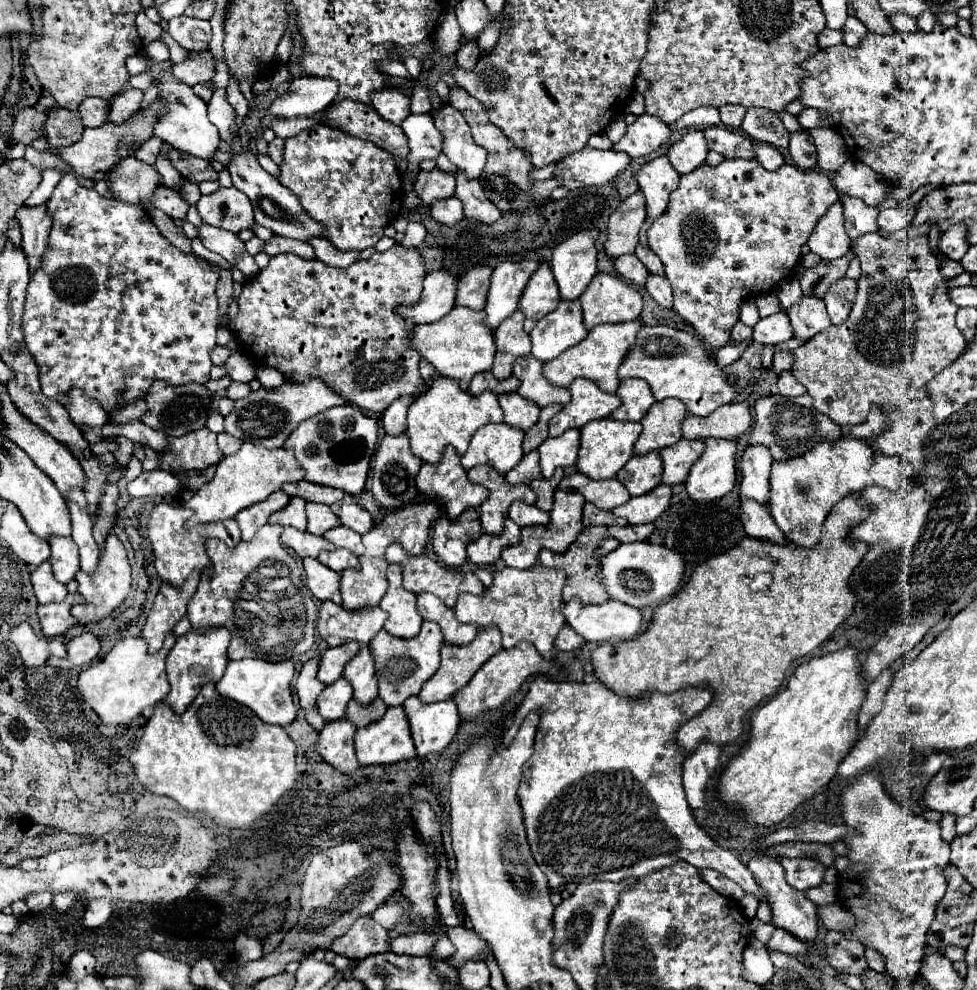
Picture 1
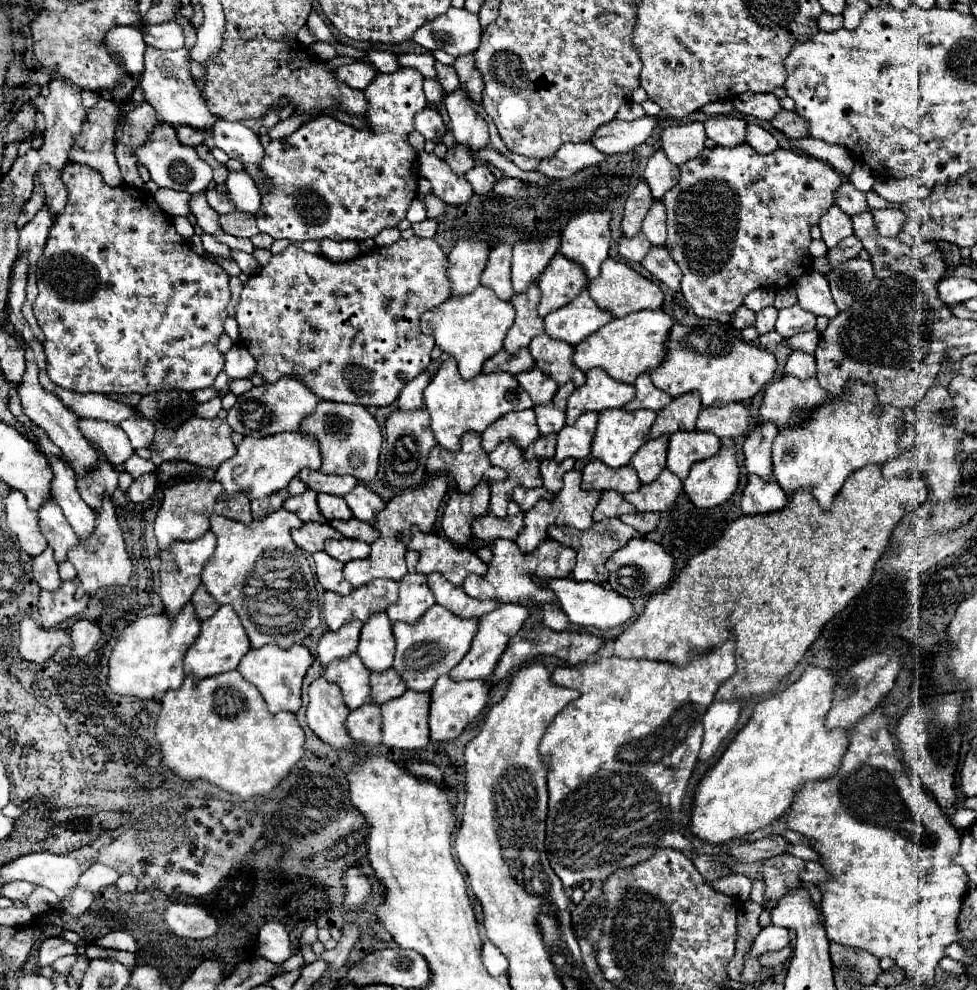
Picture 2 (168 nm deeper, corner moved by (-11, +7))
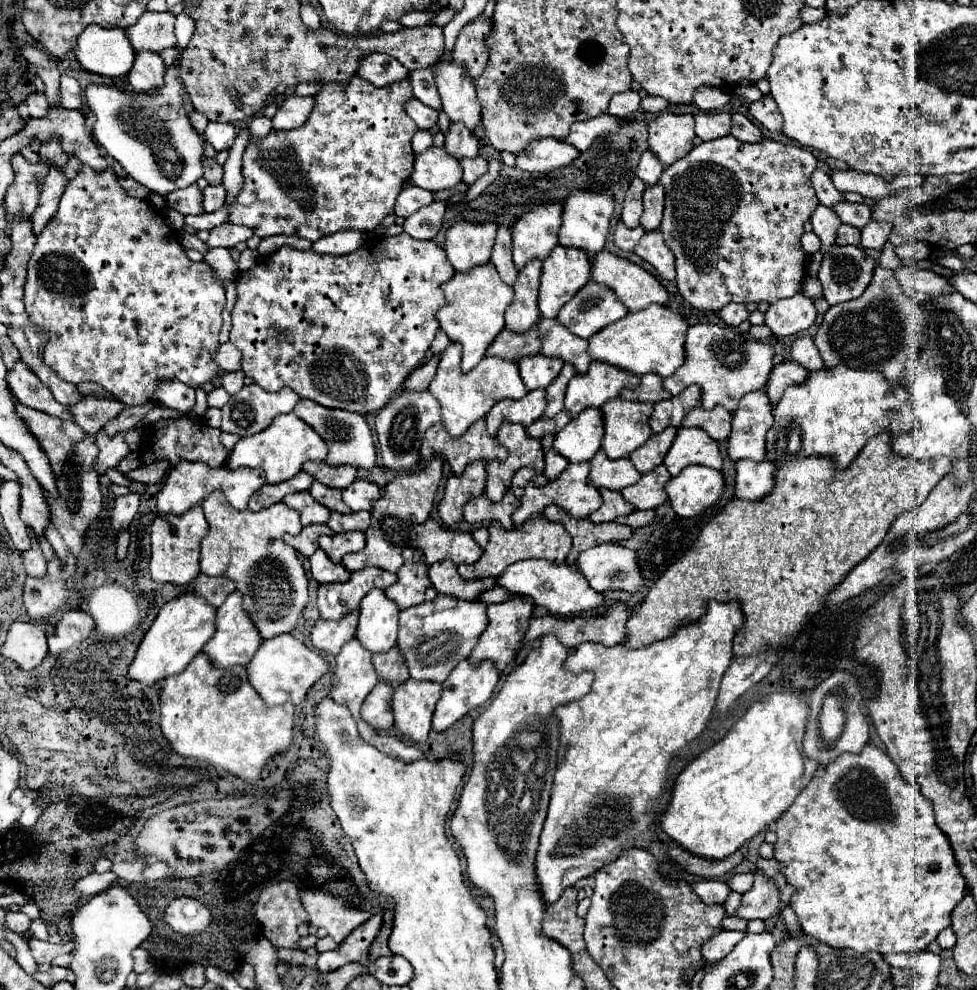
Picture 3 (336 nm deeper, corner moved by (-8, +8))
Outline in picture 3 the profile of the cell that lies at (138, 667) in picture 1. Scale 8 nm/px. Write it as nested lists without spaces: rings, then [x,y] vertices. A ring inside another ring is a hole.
[[[183,593],[171,599],[159,609],[155,621],[151,623],[143,641],[139,643],[135,659],[125,673],[125,679],[155,685],[171,675],[179,675],[189,665],[189,661],[203,649],[203,645],[211,639],[213,631],[215,631],[215,607],[209,607],[209,603],[195,593]]]

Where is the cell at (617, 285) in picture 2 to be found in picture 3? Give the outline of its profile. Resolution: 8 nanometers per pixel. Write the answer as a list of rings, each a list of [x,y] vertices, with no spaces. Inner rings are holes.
[[[601,251],[601,255],[595,257],[593,261],[593,267],[591,267],[591,281],[595,283],[601,283],[601,285],[607,285],[615,295],[617,299],[631,311],[631,313],[637,313],[645,307],[649,307],[651,303],[659,303],[659,305],[665,305],[667,301],[667,289],[651,275],[647,273],[645,269],[641,269],[639,265],[623,259],[623,257],[617,257],[609,251]]]

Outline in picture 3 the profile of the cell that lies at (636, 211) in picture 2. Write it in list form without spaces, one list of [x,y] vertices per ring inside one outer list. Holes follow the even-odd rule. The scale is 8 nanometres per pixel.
[[[633,179],[631,187],[625,193],[625,203],[623,203],[623,213],[621,213],[621,221],[629,227],[635,229],[639,225],[639,217],[643,213],[643,191],[645,191],[645,183],[641,179]]]

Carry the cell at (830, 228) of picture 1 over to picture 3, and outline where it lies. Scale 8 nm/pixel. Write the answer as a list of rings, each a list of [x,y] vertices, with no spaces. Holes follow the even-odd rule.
[[[819,205],[811,215],[811,223],[813,223],[813,233],[821,239],[821,255],[827,255],[837,239],[837,229],[841,225],[841,219],[833,209]]]

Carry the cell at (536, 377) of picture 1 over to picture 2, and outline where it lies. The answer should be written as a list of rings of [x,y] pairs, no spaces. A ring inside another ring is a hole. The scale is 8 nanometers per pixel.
[[[540,334],[530,342],[530,352],[536,360],[536,366],[544,374],[552,376],[558,384],[568,380],[572,380],[576,386],[584,384],[586,374],[572,364],[572,344],[564,344],[562,340],[552,340],[548,334]]]

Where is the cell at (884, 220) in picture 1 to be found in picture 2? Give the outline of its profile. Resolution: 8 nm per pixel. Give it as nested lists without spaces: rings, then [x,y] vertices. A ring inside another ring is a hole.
[[[874,210],[874,224],[882,236],[898,236],[904,220],[902,210]]]

